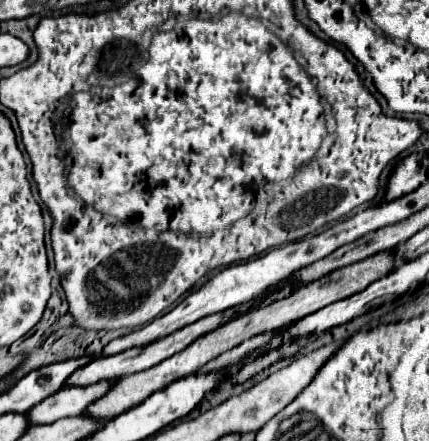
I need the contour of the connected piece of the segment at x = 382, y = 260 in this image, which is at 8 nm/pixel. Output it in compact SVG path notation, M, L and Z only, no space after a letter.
M381 252L377 256L371 256L369 260L361 260L357 264L351 264L351 266L345 266L345 268L339 268L335 272L331 272L329 276L325 276L325 280L315 280L313 284L309 284L309 288L297 288L293 294L289 294L287 298L283 300L275 300L263 308L257 308L245 316L239 316L239 320L231 320L229 324L217 328L215 332L209 332L205 336L201 336L201 340L195 340L193 344L189 344L189 348L185 348L185 352L179 352L167 360L163 360L161 364L153 366L153 368L147 368L143 372L135 372L135 374L129 374L125 376L125 380L117 380L113 384L113 388L103 396L99 398L97 402L93 402L87 412L93 412L93 416L109 416L109 418L115 418L123 412L127 412L129 408L141 404L149 394L161 390L161 388L167 388L171 382L175 382L177 378L183 378L183 376L189 376L189 374L195 374L199 368L203 368L207 362L215 360L221 352L227 352L235 346L239 346L241 342L257 336L257 334L263 334L263 332L271 332L271 330L277 330L277 328L283 328L287 324L293 324L337 300L343 300L343 298L349 298L361 290L365 290L371 282L379 280L381 276L387 276L393 268L397 266L397 258L393 256L393 252Z

